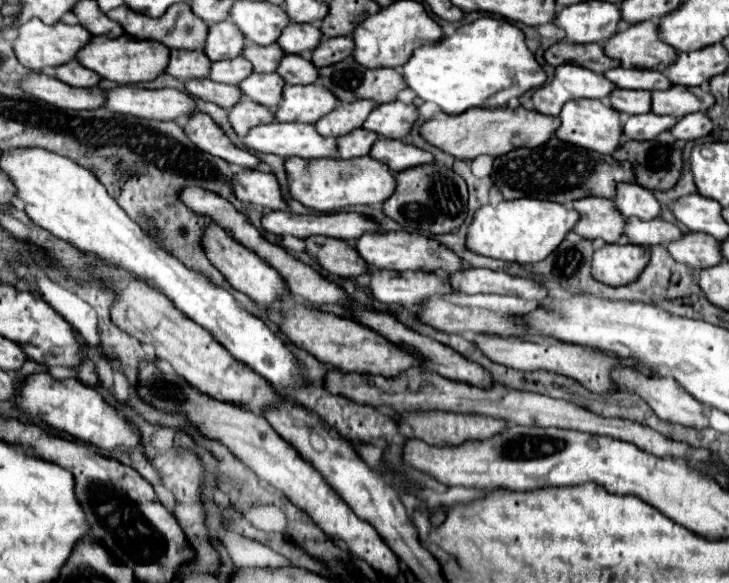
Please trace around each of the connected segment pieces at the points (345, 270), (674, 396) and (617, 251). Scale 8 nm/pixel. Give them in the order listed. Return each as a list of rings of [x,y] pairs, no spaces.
[[[312,236],[306,240],[308,252],[318,258],[322,268],[326,268],[330,274],[340,278],[358,278],[370,272],[370,266],[358,256],[354,244],[336,240],[336,238],[324,238],[324,236]]]
[[[616,368],[612,378],[620,388],[626,388],[626,390],[636,392],[638,396],[642,396],[662,420],[670,420],[674,424],[690,426],[690,428],[696,428],[696,430],[708,428],[708,418],[704,416],[704,406],[696,398],[692,398],[688,392],[684,392],[684,388],[680,388],[680,384],[676,384],[676,380],[658,378],[658,376],[648,378],[648,376],[636,372],[636,370],[630,370],[630,368]]]
[[[606,244],[594,252],[592,276],[608,286],[634,282],[648,266],[650,252],[636,244]]]

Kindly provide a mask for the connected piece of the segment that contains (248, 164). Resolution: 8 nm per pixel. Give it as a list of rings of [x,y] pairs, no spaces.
[[[202,112],[192,114],[182,124],[182,128],[186,130],[188,138],[198,148],[202,148],[204,152],[208,152],[212,156],[218,156],[230,164],[236,164],[242,168],[252,168],[252,170],[262,164],[262,160],[256,154],[234,146],[232,140],[224,134],[224,130],[208,114],[202,114]]]

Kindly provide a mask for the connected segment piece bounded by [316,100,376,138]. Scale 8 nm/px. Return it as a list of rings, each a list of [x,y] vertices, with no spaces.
[[[356,100],[352,104],[340,104],[334,112],[326,114],[322,120],[316,122],[316,130],[322,136],[346,136],[356,128],[362,128],[364,118],[368,118],[368,112],[372,112],[376,104],[372,100]]]

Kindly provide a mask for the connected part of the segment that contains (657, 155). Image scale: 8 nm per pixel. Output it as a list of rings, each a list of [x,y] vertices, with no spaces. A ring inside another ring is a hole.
[[[628,140],[614,152],[614,158],[634,164],[636,182],[648,190],[670,190],[682,176],[682,148],[658,140]]]

